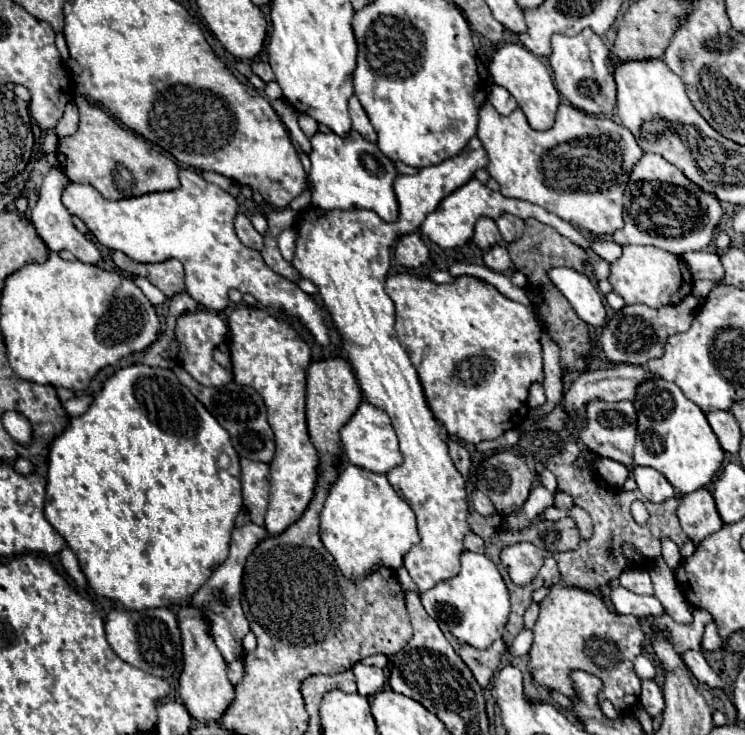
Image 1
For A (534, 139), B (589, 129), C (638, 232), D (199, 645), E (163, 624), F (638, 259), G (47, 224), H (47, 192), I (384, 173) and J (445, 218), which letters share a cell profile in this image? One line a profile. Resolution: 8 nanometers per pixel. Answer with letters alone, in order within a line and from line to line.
A B
C
D
E
F
G H
I
J

